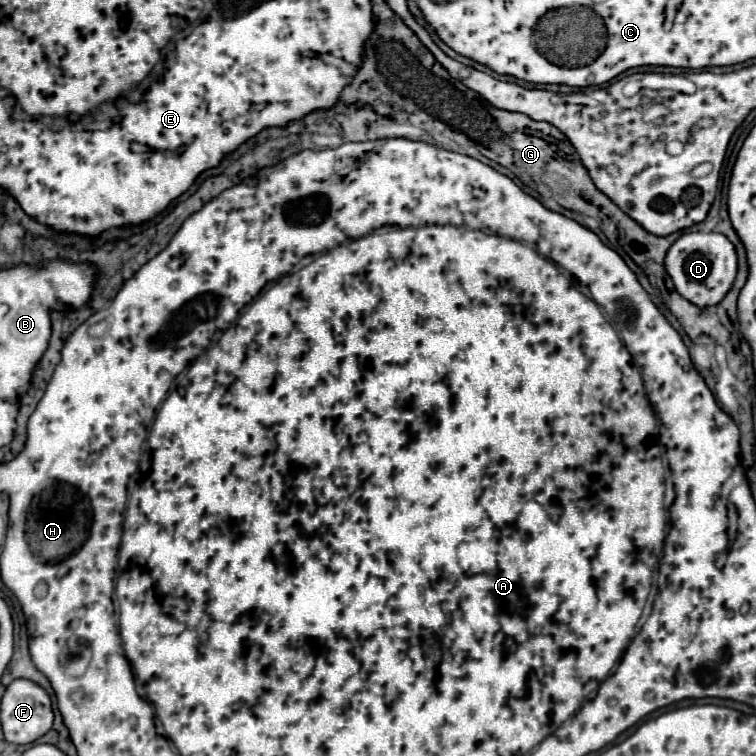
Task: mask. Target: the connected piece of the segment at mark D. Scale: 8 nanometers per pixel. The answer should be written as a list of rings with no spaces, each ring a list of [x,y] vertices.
[[[687,232],[667,250],[665,270],[677,292],[699,308],[719,304],[729,292],[737,274],[737,254],[727,236],[717,232]]]

